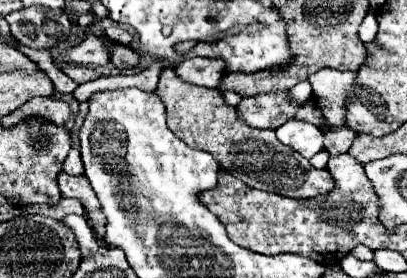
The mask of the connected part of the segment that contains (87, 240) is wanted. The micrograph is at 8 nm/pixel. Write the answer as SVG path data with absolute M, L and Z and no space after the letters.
M69 214L61 222L67 228L73 230L75 240L79 242L79 248L81 248L81 256L89 256L89 254L93 254L93 252L99 250L99 242L97 242L97 238L93 234L93 228L87 224L85 216L73 216L73 214Z

